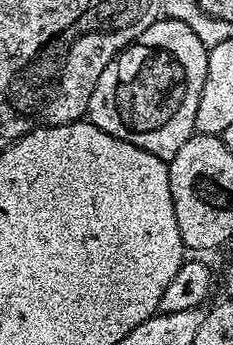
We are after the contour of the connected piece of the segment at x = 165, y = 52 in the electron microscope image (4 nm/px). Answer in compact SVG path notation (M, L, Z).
M160 17L100 73L90 98L89 122L169 161L196 131L196 109L208 73L207 47L183 22Z

